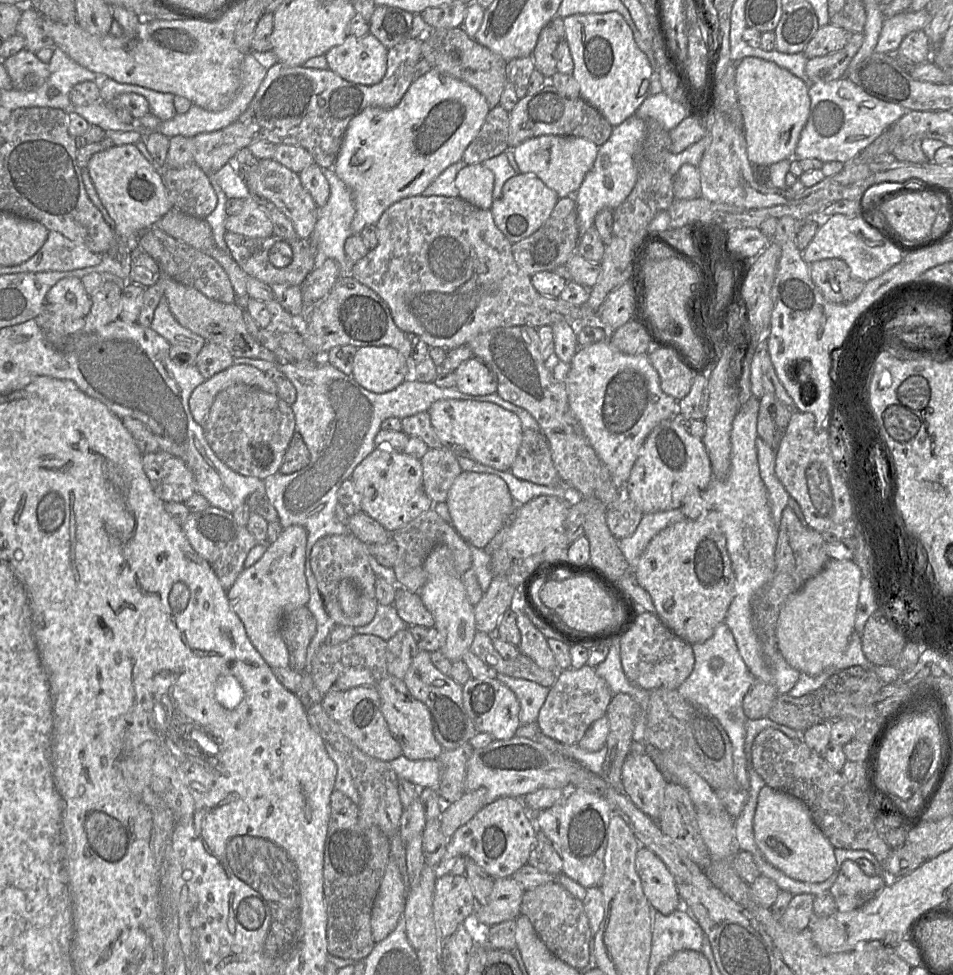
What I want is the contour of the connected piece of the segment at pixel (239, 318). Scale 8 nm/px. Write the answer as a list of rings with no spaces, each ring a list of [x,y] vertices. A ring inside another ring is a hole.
[[[162,274],[163,294],[176,321],[206,340],[196,359],[196,366],[205,380],[233,366],[234,358],[278,362],[273,352],[250,335],[243,319],[243,309],[236,303],[226,304],[211,300],[198,290],[163,276],[164,274]]]

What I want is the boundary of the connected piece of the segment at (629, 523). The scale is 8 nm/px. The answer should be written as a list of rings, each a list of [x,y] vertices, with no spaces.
[[[623,488],[620,496],[607,506],[607,526],[617,540],[622,540],[632,535],[642,517],[643,513],[623,493]]]

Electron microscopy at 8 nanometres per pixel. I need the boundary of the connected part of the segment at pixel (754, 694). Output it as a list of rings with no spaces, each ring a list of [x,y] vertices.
[[[756,680],[743,698],[743,711],[748,719],[767,717],[778,696],[776,687],[762,680]]]

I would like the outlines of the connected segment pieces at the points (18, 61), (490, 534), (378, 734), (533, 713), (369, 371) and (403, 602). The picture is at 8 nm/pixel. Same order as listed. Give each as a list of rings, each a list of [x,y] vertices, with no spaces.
[[[25,48],[17,54],[2,60],[2,62],[14,90],[36,90],[50,76],[49,64],[40,61],[34,53]]]
[[[462,471],[457,476],[448,491],[445,503],[454,529],[469,545],[477,548],[485,548],[508,523],[517,508],[503,479],[494,474],[469,471]]]
[[[358,686],[345,691],[330,691],[323,695],[321,704],[342,733],[366,755],[386,762],[402,755],[401,746],[391,734],[381,712],[380,696],[376,686]]]
[[[501,673],[497,674],[497,679],[508,686],[517,696],[520,703],[520,724],[536,723],[539,711],[547,698],[550,687]]]
[[[390,346],[360,347],[354,355],[351,376],[366,390],[385,393],[409,378],[409,366]]]
[[[396,587],[393,603],[399,617],[409,625],[421,625],[427,628],[435,625],[432,614],[424,606],[418,593],[403,587]]]

